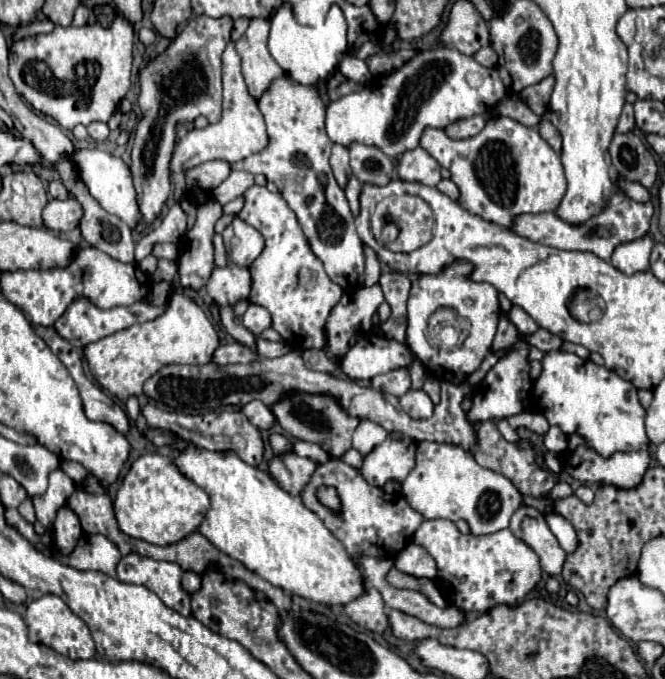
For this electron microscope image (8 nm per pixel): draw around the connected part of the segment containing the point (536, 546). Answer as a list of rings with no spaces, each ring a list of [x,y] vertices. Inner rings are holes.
[[[523,505],[511,517],[509,529],[515,537],[519,537],[523,543],[527,543],[537,553],[541,561],[541,569],[545,573],[549,575],[561,573],[561,567],[565,563],[565,551],[561,549],[559,541],[547,527],[543,513],[539,513],[533,507]]]

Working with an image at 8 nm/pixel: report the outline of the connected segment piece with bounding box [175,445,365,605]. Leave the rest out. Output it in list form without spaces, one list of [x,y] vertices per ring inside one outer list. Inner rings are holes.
[[[193,445],[181,451],[175,457],[175,465],[187,475],[193,483],[197,483],[209,497],[211,509],[207,511],[203,523],[199,525],[199,533],[205,535],[217,549],[241,561],[249,571],[255,571],[259,577],[269,581],[271,585],[291,593],[305,597],[309,601],[325,603],[325,605],[347,605],[349,601],[363,595],[363,573],[355,565],[355,561],[347,555],[343,543],[323,525],[323,521],[309,511],[301,497],[293,497],[283,491],[269,473],[247,465],[235,453],[215,453],[201,449],[197,451]]]

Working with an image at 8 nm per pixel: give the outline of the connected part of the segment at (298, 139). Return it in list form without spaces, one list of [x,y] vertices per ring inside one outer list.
[[[281,75],[259,97],[259,109],[267,123],[269,145],[231,167],[253,175],[263,173],[267,181],[273,181],[287,205],[295,211],[303,233],[309,239],[313,253],[323,261],[327,275],[345,281],[337,283],[343,289],[355,287],[365,269],[363,243],[355,231],[353,213],[345,193],[337,185],[329,167],[333,143],[325,133],[325,103],[319,89],[315,85],[295,83],[295,79]]]

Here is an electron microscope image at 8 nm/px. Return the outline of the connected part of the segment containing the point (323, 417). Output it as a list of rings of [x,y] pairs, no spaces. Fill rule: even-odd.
[[[289,393],[281,401],[277,401],[271,407],[271,411],[277,417],[277,421],[279,421],[279,425],[283,427],[285,433],[289,433],[295,439],[321,445],[333,457],[341,457],[347,449],[351,449],[351,435],[353,435],[355,427],[359,425],[359,419],[349,417],[337,405],[337,401],[327,397],[327,395],[295,395],[295,393]]]

